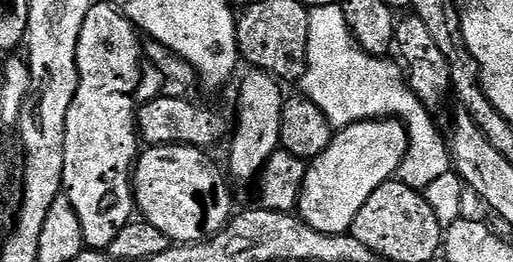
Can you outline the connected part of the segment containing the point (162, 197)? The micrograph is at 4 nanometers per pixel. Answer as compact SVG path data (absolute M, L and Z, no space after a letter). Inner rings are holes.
M183 143L149 146L141 150L134 164L134 194L139 214L144 214L141 216L173 244L210 239L227 227L234 214L229 180L208 155L211 154L207 150Z

